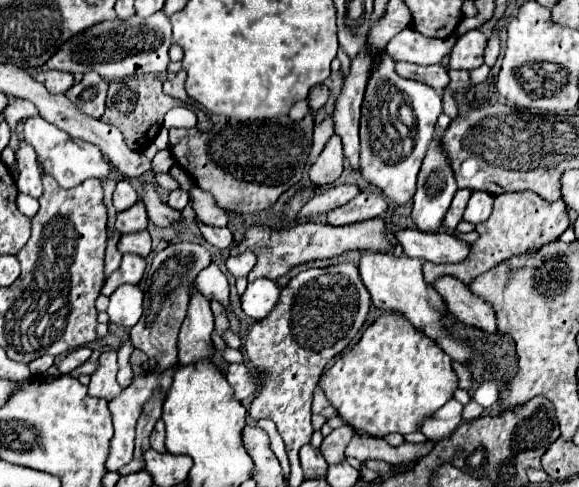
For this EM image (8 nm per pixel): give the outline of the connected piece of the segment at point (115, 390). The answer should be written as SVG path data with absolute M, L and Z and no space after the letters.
M113 350L103 352L101 360L99 360L99 368L91 376L89 394L95 396L95 398L113 400L121 392L115 376L117 376L117 352L113 352Z

